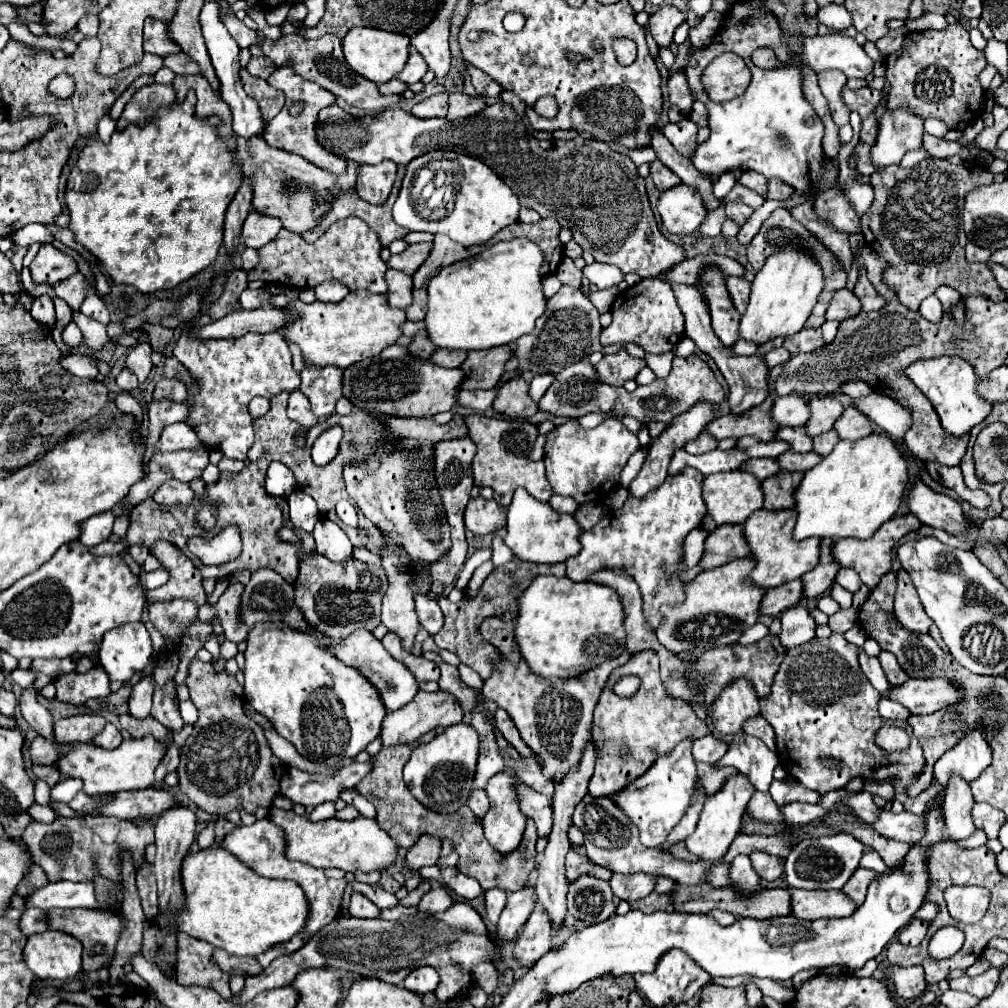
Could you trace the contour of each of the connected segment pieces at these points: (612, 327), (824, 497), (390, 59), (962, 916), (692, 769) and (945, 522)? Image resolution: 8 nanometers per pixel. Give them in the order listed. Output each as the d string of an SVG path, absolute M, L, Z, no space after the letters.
M644 279L642 283L628 287L620 291L612 303L612 323L602 329L600 343L602 347L614 345L614 343L636 343L646 353L666 353L674 351L678 341L682 339L684 323L682 323L682 311L676 303L674 291L668 283L660 279Z
M872 433L858 441L838 441L834 451L824 457L818 465L808 469L794 491L794 511L796 511L796 525L794 525L794 541L802 541L806 537L818 539L844 539L844 537L858 537L868 539L876 529L888 521L896 509L900 507L900 499L904 497L904 489L908 483L906 461L896 449L894 441L886 435Z
M352 27L346 37L342 39L342 49L348 65L360 73L362 77L374 81L374 83L386 83L394 79L406 65L408 61L408 45L410 37L402 33L390 33L374 27Z
M952 885L946 889L944 899L952 919L964 925L972 925L984 917L990 893L978 885Z
M682 741L670 753L660 755L644 775L640 775L620 793L614 793L610 797L624 811L630 823L638 827L640 843L644 847L660 847L670 835L670 831L680 823L690 805L690 797L694 793L694 785L698 779L696 761L690 749L692 741Z
M916 481L906 497L908 511L918 517L922 523L932 525L932 527L942 527L948 533L954 535L964 535L970 519L962 513L958 501L950 499L944 493L932 491L928 485L922 481Z

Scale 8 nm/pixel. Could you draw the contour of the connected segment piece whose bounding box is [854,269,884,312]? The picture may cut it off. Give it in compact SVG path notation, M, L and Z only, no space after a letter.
M866 269L861 271L859 275L854 294L860 299L862 305L861 311L863 312L876 311L876 309L884 307L884 299L876 293L876 290L868 280Z

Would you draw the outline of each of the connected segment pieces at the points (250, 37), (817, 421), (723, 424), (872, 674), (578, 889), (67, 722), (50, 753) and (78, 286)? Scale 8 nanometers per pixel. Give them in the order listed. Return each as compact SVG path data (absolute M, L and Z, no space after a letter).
M230 15L230 17L224 17L222 21L224 21L226 29L230 31L230 35L236 39L236 43L240 47L252 47L252 45L258 43L258 31L246 27L238 17Z
M814 397L808 401L808 409L810 409L810 419L804 425L808 437L828 433L832 429L832 423L836 421L836 417L840 417L840 413L844 411L840 401L836 401L832 397Z
M774 391L772 395L768 397L768 401L764 401L762 405L758 407L752 407L748 409L746 413L740 413L740 415L722 415L722 417L716 417L712 423L706 425L706 433L710 437L714 437L716 441L722 441L726 437L734 437L734 439L740 439L740 437L756 437L760 441L770 441L774 439L774 433L776 433L776 425L772 425L768 413L772 409L772 401L774 401Z
M860 649L860 653L858 653L858 661L860 661L862 673L868 677L868 681L872 683L872 687L878 689L882 695L888 693L890 683L888 683L886 677L884 677L884 671L882 671L882 667L880 667L880 661L878 661L876 657L866 655L864 649Z
M582 875L568 889L568 913L586 923L606 921L614 913L614 893L606 881Z
M96 713L72 715L72 717L56 721L54 737L60 745L78 743L78 741L92 743L94 737L104 729L104 725L106 725L106 719L102 715L96 715Z
M36 737L32 743L30 743L30 759L32 763L38 763L38 765L52 765L56 755L60 753L60 745L52 745L48 741L44 741L42 737Z
M74 273L74 277L64 279L60 283L54 283L52 289L54 289L56 297L64 299L72 309L80 309L80 303L82 303L82 299L86 295L82 273Z

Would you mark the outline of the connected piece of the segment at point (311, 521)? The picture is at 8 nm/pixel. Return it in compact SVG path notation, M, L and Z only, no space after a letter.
M294 491L288 497L288 505L290 505L290 521L292 521L294 529L302 529L306 533L312 533L314 525L318 523L316 501L302 491Z

